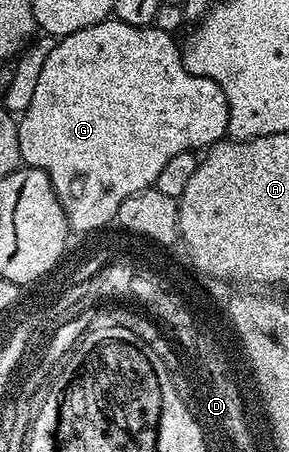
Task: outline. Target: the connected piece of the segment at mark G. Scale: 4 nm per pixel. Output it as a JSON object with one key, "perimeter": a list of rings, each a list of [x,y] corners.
{"perimeter":[[[107,17],[101,23],[92,24],[90,27],[82,28],[78,32],[72,32],[71,35],[57,40],[44,67],[40,69],[40,79],[36,84],[36,89],[32,92],[32,101],[17,120],[18,140],[22,163],[48,173],[52,181],[52,189],[64,209],[66,219],[75,219],[78,223],[77,227],[85,227],[88,233],[94,233],[96,232],[96,221],[104,221],[108,225],[113,224],[111,213],[134,194],[153,188],[157,177],[160,176],[160,171],[172,157],[185,151],[201,152],[227,138],[230,129],[230,106],[224,97],[224,89],[220,89],[220,85],[216,85],[216,81],[208,77],[189,75],[186,72],[186,66],[182,64],[182,50],[180,43],[177,43],[168,32],[161,31],[158,25],[137,27],[122,23],[113,17]]]}

